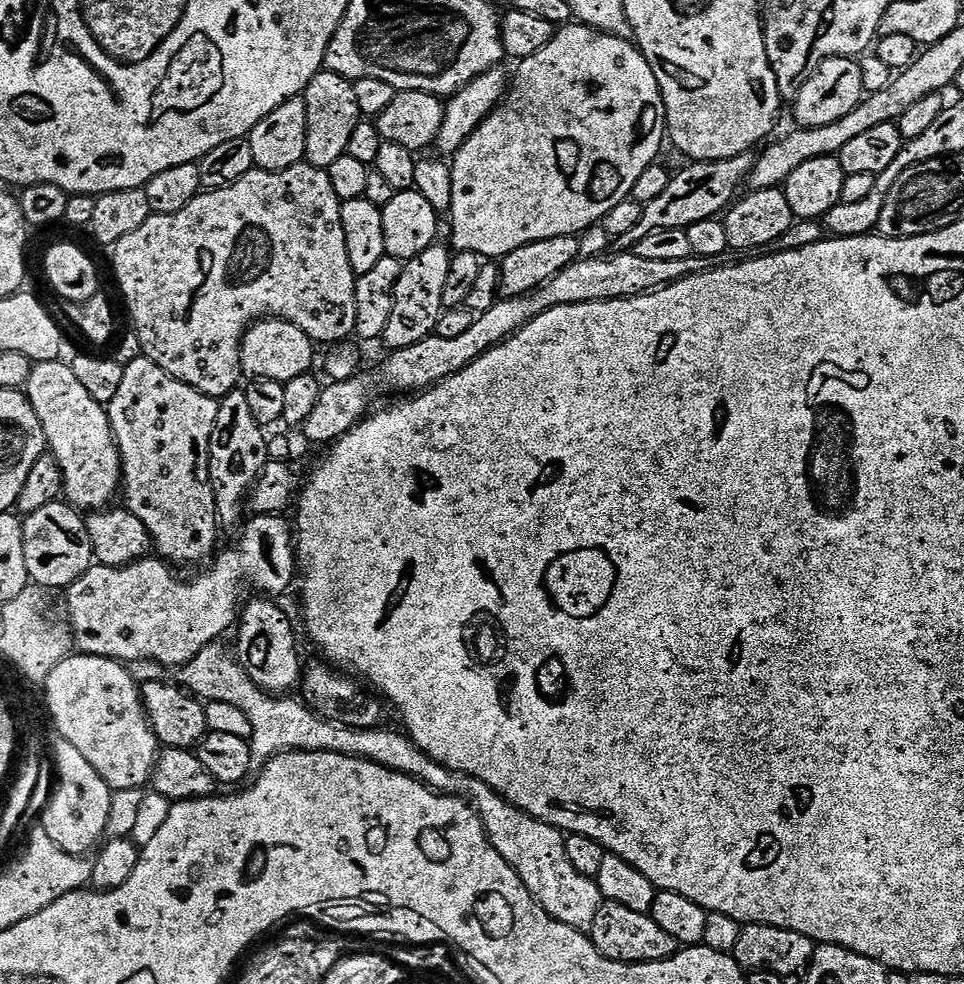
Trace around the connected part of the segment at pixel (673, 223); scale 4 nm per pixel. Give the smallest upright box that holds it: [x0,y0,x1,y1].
[615,154,753,250]

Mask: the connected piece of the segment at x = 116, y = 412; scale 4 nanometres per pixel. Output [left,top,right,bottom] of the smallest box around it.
[106,354,220,565]

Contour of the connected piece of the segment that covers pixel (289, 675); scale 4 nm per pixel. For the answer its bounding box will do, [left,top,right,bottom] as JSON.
[234,598,302,694]

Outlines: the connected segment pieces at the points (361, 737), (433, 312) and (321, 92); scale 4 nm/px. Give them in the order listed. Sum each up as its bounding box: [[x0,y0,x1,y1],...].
[[339,726,605,929],[382,242,453,349],[302,70,362,169]]

